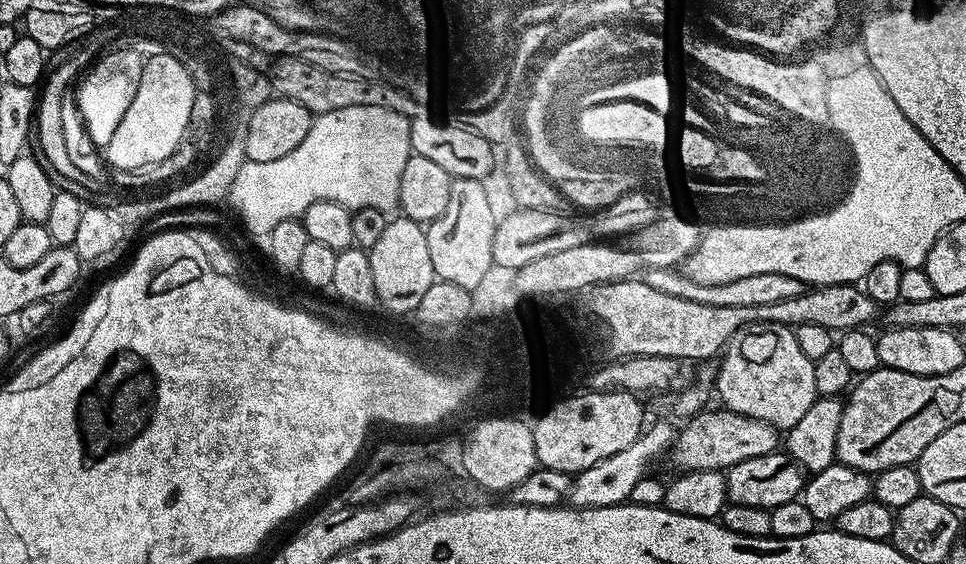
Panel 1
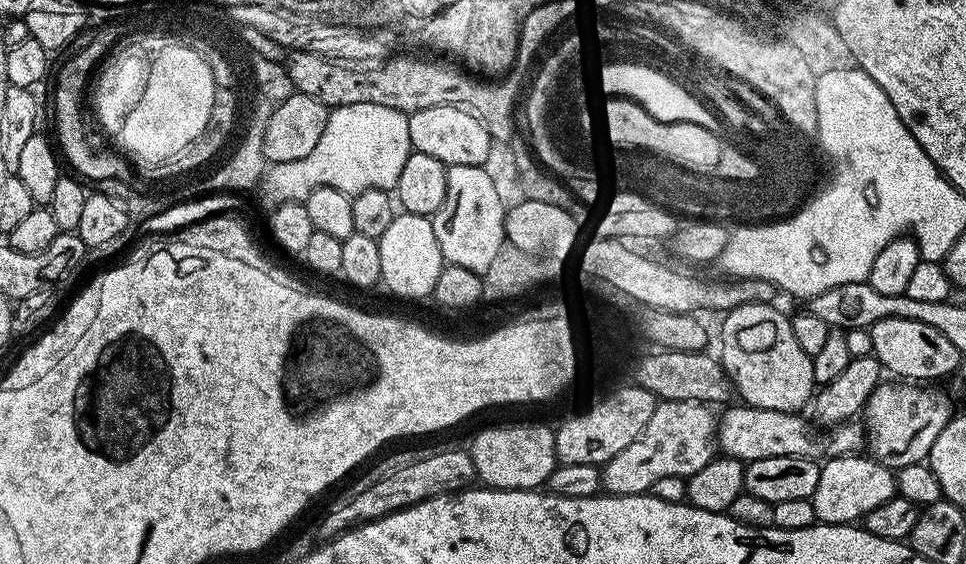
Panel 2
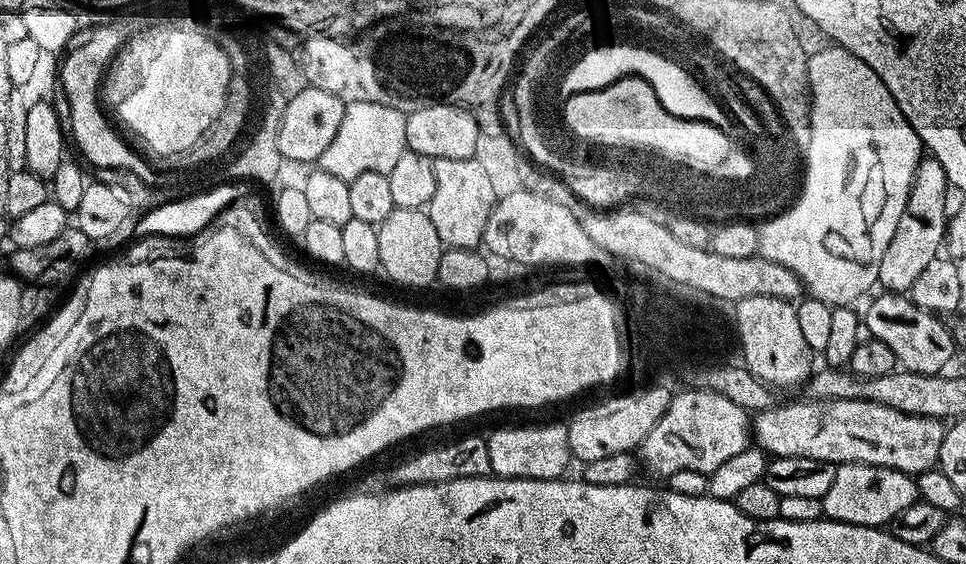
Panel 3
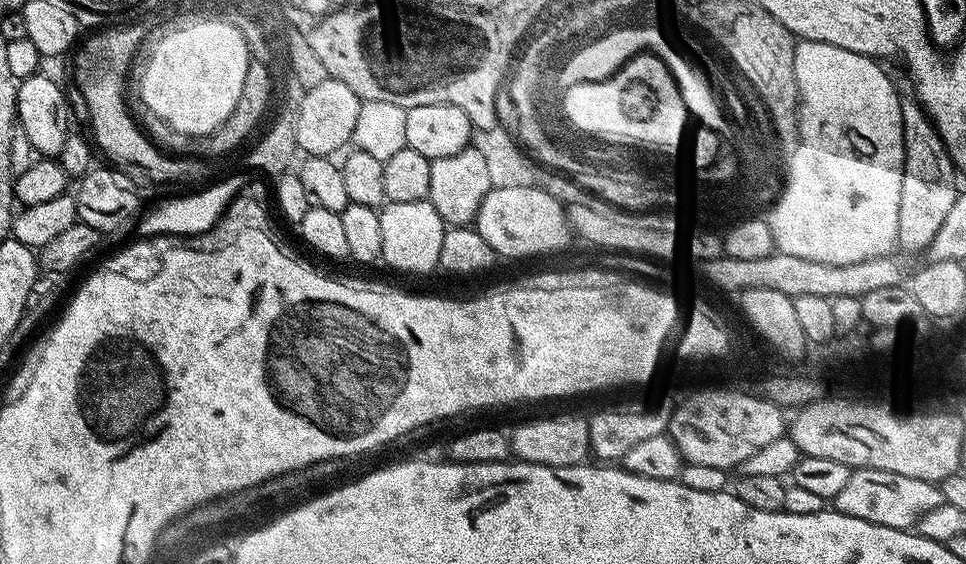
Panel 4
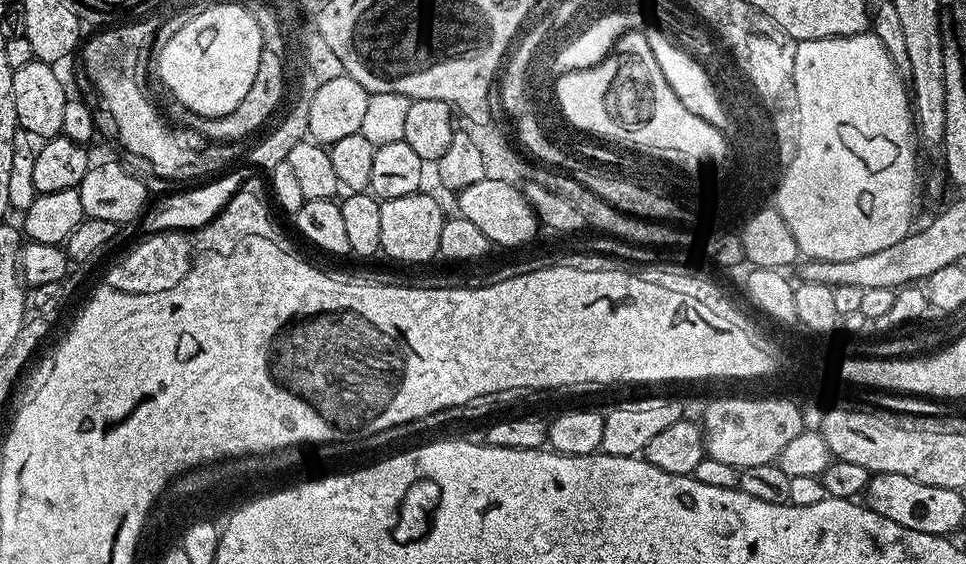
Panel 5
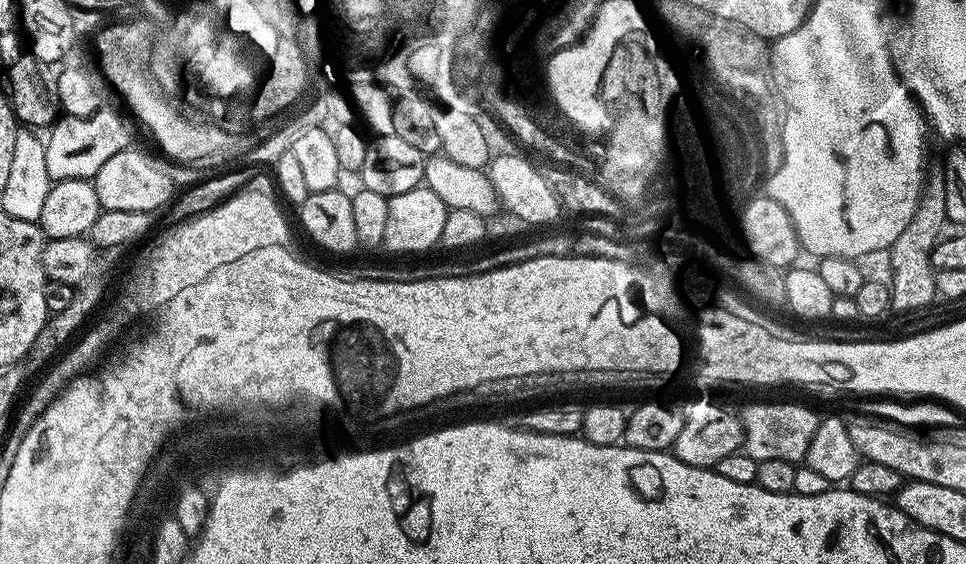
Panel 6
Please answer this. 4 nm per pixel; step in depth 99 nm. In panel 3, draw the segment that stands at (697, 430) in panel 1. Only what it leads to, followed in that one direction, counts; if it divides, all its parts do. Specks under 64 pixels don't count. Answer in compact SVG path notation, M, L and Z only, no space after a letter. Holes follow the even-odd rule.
M800 398L797 404L777 403L775 407L762 409L750 420L750 436L755 447L763 448L769 457L814 458L831 464L873 464L886 466L899 472L919 474L937 467L944 441L946 424L943 419L916 416L899 412L888 405L872 400L812 400Z

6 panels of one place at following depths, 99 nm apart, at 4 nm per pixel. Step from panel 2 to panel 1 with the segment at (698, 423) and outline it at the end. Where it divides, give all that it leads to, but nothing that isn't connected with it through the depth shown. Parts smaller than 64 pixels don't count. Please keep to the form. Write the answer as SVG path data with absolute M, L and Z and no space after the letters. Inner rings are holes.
M649 423L645 431L626 450L618 450L618 454L610 454L610 458L602 458L602 462L594 462L586 470L572 476L570 494L567 503L574 508L605 508L615 504L623 504L630 498L630 490L638 486L643 476L649 475L652 463L659 456L669 455L672 443L676 440L677 429L668 424Z

